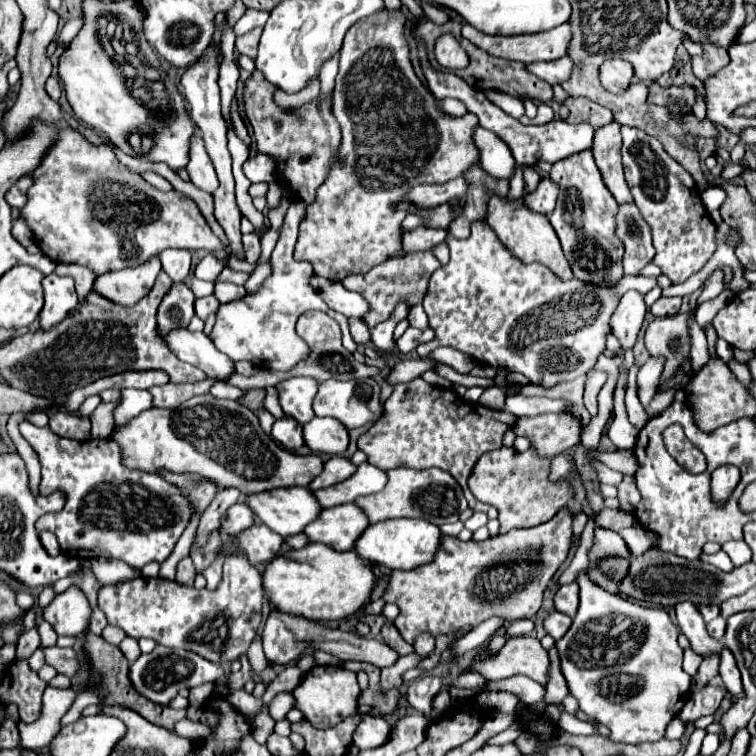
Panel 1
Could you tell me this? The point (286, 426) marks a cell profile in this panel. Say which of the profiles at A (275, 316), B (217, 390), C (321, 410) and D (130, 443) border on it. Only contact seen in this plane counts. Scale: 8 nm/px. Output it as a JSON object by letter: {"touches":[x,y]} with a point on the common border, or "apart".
{"A":"apart","B":"apart","C":"apart","D":{"touches":[281,445]}}

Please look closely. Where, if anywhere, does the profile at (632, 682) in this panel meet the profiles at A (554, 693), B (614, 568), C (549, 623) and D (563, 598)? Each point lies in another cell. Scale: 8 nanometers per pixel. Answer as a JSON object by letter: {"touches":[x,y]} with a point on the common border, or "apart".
{"A":{"touches":[561,669]},"B":{"touches":[599,585]},"C":{"touches":[567,630]},"D":{"touches":[578,598]}}

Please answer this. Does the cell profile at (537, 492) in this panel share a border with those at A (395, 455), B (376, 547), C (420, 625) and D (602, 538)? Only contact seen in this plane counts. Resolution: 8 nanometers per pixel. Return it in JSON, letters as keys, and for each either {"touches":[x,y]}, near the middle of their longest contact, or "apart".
{"A":{"touches":[469,487]},"B":"apart","C":{"touches":[536,524]},"D":"apart"}

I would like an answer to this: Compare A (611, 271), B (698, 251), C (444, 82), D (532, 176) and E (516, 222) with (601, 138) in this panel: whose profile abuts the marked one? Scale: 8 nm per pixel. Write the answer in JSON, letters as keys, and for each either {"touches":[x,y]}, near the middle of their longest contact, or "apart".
{"A":{"touches":[602,178]},"B":{"touches":[622,165]},"C":{"touches":[592,140]},"D":"apart","E":"apart"}

